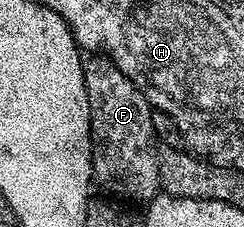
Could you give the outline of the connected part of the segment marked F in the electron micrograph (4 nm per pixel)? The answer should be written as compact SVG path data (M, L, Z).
M98 53L87 58L84 63L84 89L88 93L88 109L90 110L90 150L92 152L92 179L111 196L119 200L131 199L134 203L149 204L160 191L158 178L158 157L156 136L152 125L151 105L139 87L135 87L123 71L116 66L113 59Z

